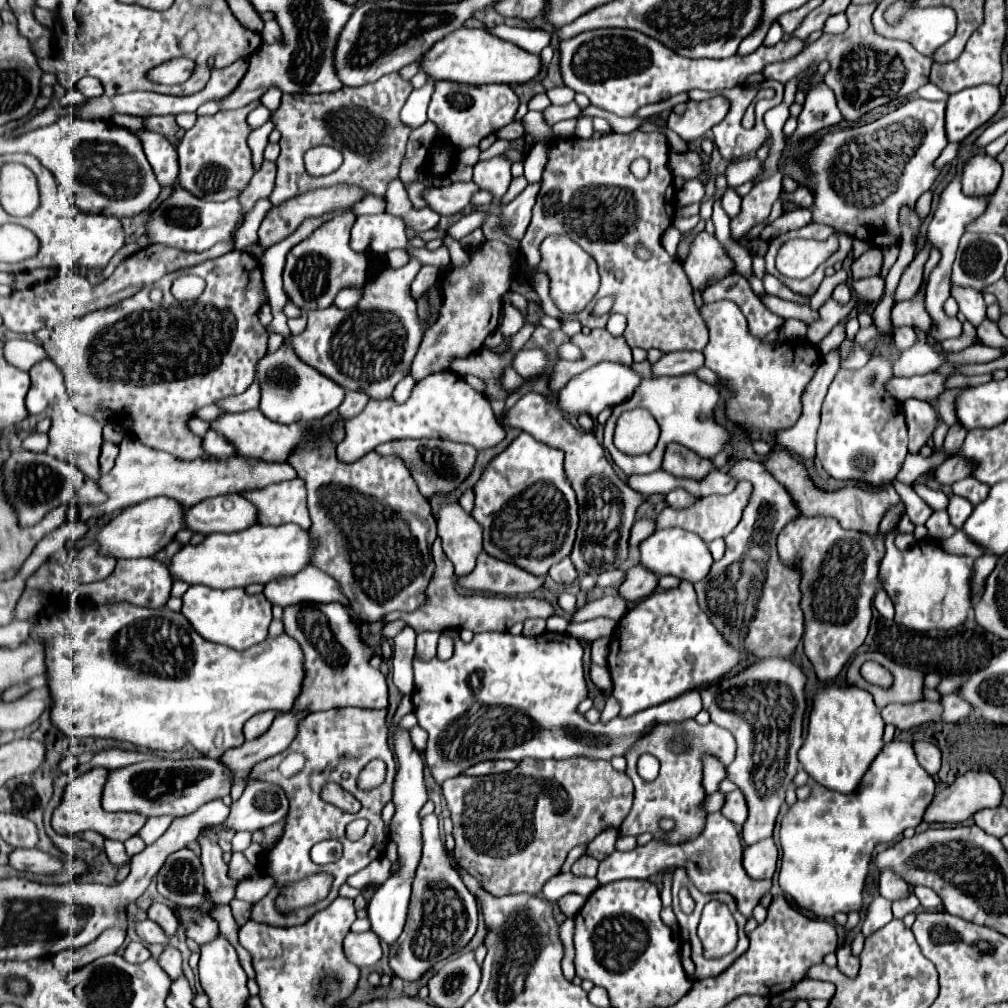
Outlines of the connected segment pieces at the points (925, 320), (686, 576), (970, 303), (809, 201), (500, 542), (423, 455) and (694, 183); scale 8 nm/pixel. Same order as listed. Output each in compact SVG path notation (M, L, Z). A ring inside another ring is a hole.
M922 282L914 298L902 300L894 306L894 326L916 326L928 332L930 318L928 318L928 312L924 310L925 292L926 282Z
M666 528L666 530L656 530L650 538L646 538L640 544L640 562L644 568L652 570L656 576L672 574L680 580L688 580L692 584L704 580L714 564L714 558L706 546L706 542L684 528Z
M952 290L952 296L956 298L960 312L974 328L978 328L986 320L986 304L978 290Z
M798 186L796 194L792 194L792 200L796 202L796 206L802 206L802 208L810 208L814 204L814 194L806 188L806 186Z
M522 432L506 450L492 458L474 486L472 516L486 532L486 552L498 560L512 562L536 576L548 574L548 568L572 552L572 544L578 528L578 504L572 486L564 478L562 468L564 454L548 444L534 440Z
M396 440L396 442L386 442L376 448L378 454L382 456L400 456L404 464L408 466L420 494L430 498L436 492L452 492L470 472L476 460L476 448L470 444L460 444L460 442L448 442L448 440Z
M692 178L688 180L688 186L682 186L676 194L678 198L678 204L680 206L688 206L688 204L694 204L694 202L700 202L704 196L704 186L698 178Z

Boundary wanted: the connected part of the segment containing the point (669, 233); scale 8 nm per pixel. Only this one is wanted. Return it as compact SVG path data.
M670 226L670 228L664 232L664 238L662 238L662 246L664 246L664 250L666 250L668 254L676 256L676 246L678 246L680 238L682 238L682 234L680 234L674 226Z

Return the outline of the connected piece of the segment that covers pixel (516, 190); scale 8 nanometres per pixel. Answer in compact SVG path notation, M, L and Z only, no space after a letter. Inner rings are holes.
M518 176L518 178L514 178L512 180L512 184L510 184L510 188L508 188L508 192L504 194L504 198L502 198L502 204L508 204L508 202L512 202L524 188L528 186L528 182L526 182L526 178L524 176Z

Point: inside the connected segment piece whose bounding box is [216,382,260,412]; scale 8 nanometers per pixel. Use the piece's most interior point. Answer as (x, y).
(247, 400)

